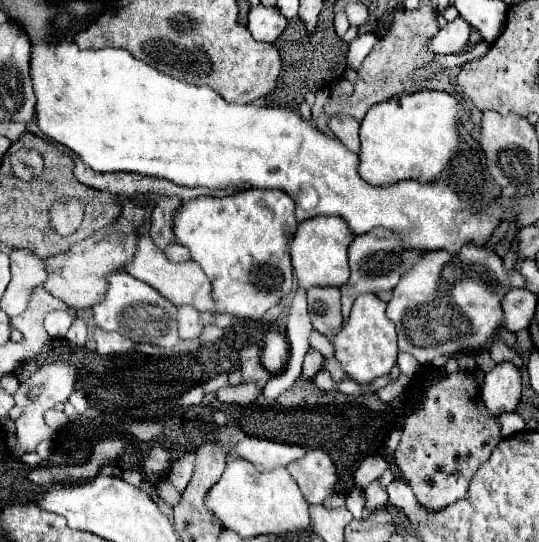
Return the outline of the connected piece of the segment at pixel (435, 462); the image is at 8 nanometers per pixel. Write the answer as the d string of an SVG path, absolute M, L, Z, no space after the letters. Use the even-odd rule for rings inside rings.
M455 371L433 383L423 405L405 419L395 463L399 475L411 485L417 503L429 511L441 511L465 495L469 477L489 459L501 439L497 417L485 411L475 377Z

